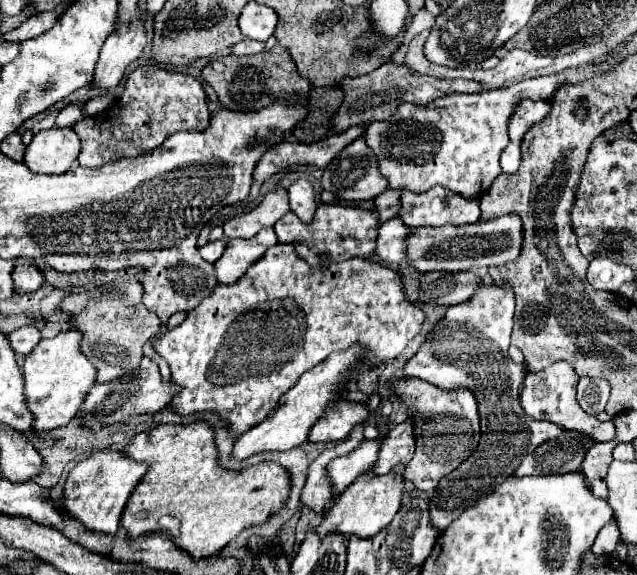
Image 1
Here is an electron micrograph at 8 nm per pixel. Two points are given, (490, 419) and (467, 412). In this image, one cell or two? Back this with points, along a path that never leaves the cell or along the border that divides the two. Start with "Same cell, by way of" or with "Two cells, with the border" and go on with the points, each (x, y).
Two cells, with the border (438, 386), (446, 389), (464, 386), (469, 388), (475, 395), (479, 409), (481, 435), (477, 449), (471, 455)

